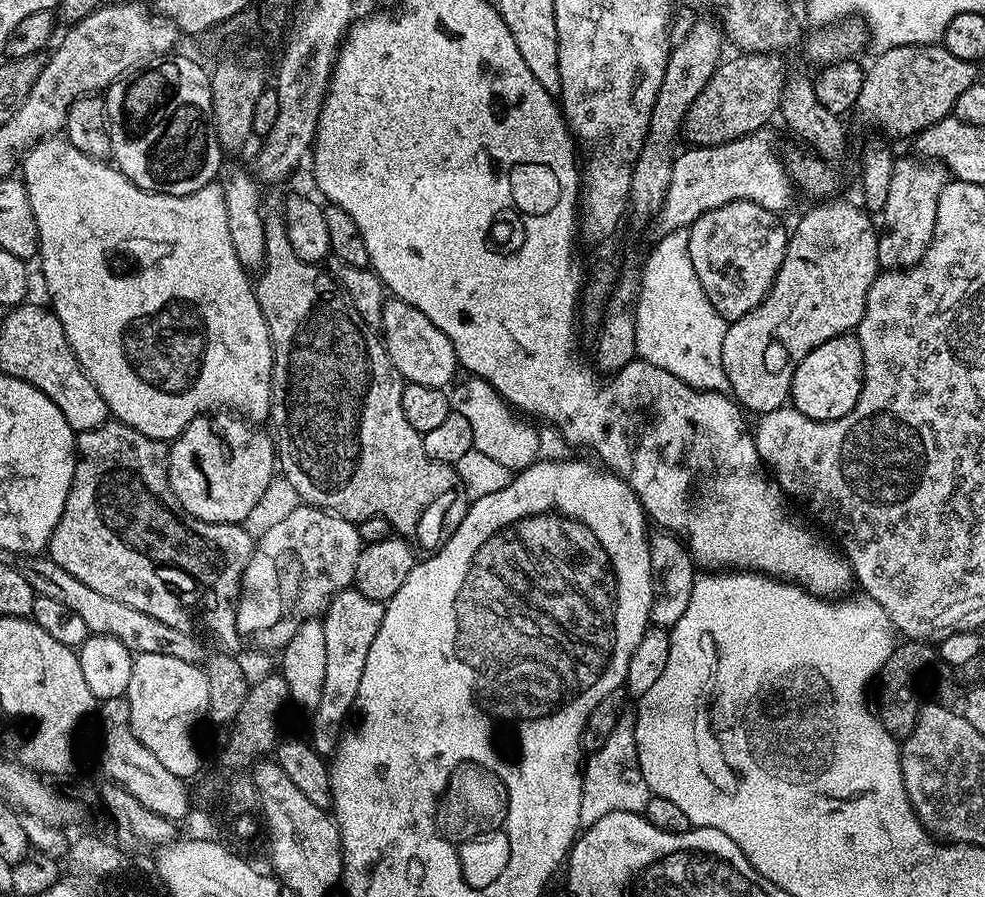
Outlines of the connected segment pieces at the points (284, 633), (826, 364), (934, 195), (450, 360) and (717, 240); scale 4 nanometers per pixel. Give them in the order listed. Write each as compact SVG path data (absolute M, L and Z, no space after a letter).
M306 503L299 507L290 509L258 536L244 572L238 623L260 648L283 650L304 620L319 617L333 596L356 579L362 551L359 527L324 508Z
M856 334L835 336L810 350L792 369L791 403L811 420L837 420L854 406L864 385L864 351Z
M915 158L916 160L900 160L897 159L892 166L892 177L890 178L890 194L886 194L886 206L882 213L882 219L884 219L884 228L882 224L882 231L878 236L878 262L881 269L884 270L903 270L905 268L913 268L918 261L922 258L922 254L926 254L926 250L930 246L932 241L932 235L934 234L934 226L936 225L936 211L938 210L938 198L940 197L940 191L944 188L946 183L946 172L941 165L935 162L925 162L923 159Z
M385 299L382 339L392 364L407 383L447 389L457 379L458 361L450 338L446 338L446 334L442 334L426 314L422 314L422 310L404 300Z
M735 200L702 214L688 228L690 262L694 262L694 274L698 274L698 282L702 282L706 298L710 298L714 310L723 316L725 321L731 322L750 314L767 298L784 261L790 235L789 229L784 229L780 220L783 219L777 213L766 210L754 202Z

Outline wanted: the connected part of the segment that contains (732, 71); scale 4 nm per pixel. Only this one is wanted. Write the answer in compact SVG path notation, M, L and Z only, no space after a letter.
M744 52L743 54L736 54L740 56L736 56L733 60L725 59L723 63L721 63L720 67L716 69L715 74L710 78L710 82L706 86L706 90L702 90L698 94L698 98L694 98L694 102L690 106L690 110L686 114L686 118L684 119L682 125L682 136L683 139L688 139L687 142L692 146L699 146L701 148L709 148L710 146L714 146L715 144L725 144L726 142L730 142L731 140L737 140L738 138L742 138L743 136L749 136L752 132L759 132L761 129L765 127L764 124L768 119L771 118L772 115L777 115L780 112L780 101L782 99L782 84L780 88L780 56L776 54L765 54L762 52Z

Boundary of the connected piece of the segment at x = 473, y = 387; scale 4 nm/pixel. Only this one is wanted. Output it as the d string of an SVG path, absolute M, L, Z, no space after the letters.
M473 376L464 379L466 380L461 379L451 387L449 409L469 420L470 426L473 427L474 450L493 459L494 462L501 463L512 472L521 472L535 463L541 455L539 452L542 440L539 432L513 418L513 411L490 382Z

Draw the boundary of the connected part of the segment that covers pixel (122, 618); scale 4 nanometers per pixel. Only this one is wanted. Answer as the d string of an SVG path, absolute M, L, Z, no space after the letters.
M37 554L19 561L18 567L22 578L30 582L37 596L55 598L73 608L86 622L89 633L97 636L114 636L125 644L134 654L170 654L170 658L182 658L182 662L200 664L205 659L204 648L196 636L191 636L183 627L175 628L166 622L158 622L158 618L150 618L150 614L142 614L142 610L134 610L134 606L126 606L126 602L117 602L115 598L106 598L106 594L98 594L98 590L90 590L86 582L78 582L74 574L62 570L47 555Z

